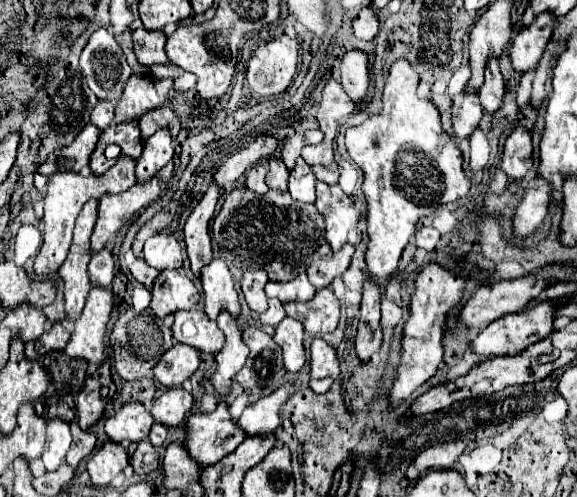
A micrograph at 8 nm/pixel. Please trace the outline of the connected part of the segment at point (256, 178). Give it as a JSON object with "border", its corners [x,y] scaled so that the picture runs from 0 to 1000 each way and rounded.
{"border":[[[445,330],[432,342],[428,358],[425,358],[425,374],[442,386],[442,390],[459,390],[466,378],[459,370],[459,350],[463,350],[463,334],[459,330]]]}

